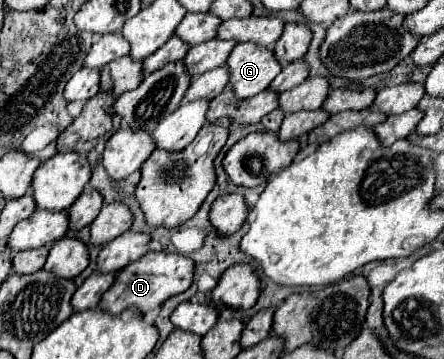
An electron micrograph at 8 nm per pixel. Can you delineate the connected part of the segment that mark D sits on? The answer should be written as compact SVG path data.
M149 252L145 256L141 256L137 262L127 264L125 268L121 268L115 274L115 280L111 284L111 288L103 294L103 298L99 300L101 310L105 310L107 314L121 314L129 308L137 308L141 310L141 314L159 308L165 300L169 300L175 294L185 292L191 282L193 282L193 260L181 254L169 254L169 252Z

